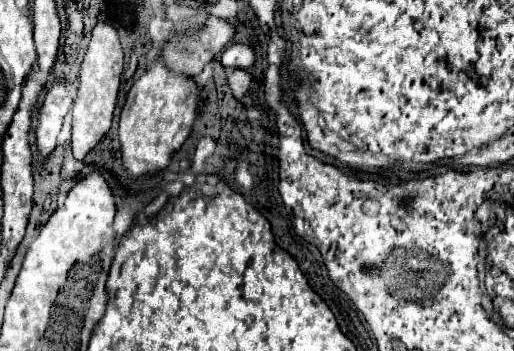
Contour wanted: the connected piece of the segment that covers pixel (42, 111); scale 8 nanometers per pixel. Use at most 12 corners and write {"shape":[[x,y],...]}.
{"shape":[[62,81],[50,83],[38,109],[36,151],[46,159],[72,97]]}

